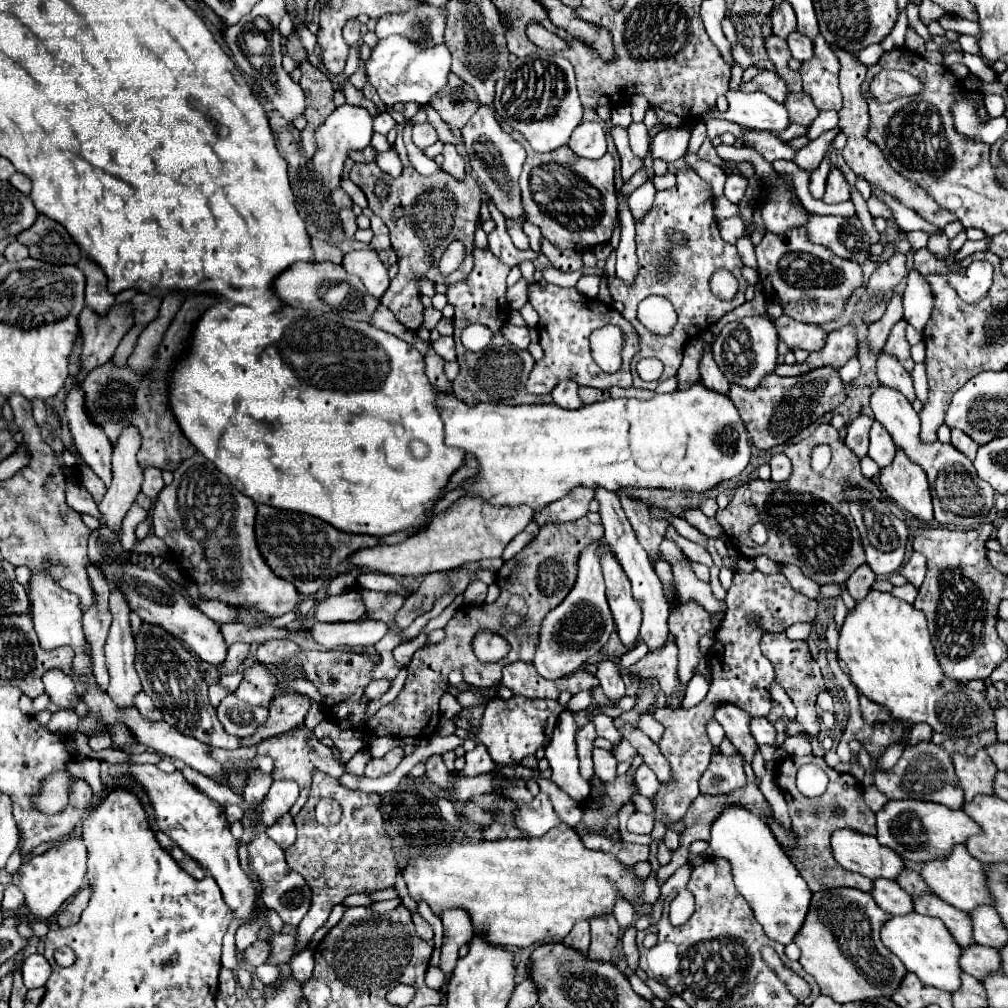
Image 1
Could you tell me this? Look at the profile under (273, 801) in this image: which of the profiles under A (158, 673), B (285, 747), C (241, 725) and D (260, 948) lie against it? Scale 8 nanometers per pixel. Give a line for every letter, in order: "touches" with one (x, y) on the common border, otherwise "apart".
A: apart
B: touches (297, 785)
C: apart
D: apart

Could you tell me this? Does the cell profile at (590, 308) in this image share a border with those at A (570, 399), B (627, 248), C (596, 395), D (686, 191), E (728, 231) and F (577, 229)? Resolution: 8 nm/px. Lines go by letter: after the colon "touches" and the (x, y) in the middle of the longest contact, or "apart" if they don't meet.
A: touches (562, 381)
B: apart
C: touches (594, 387)
D: touches (637, 345)
E: apart
F: apart

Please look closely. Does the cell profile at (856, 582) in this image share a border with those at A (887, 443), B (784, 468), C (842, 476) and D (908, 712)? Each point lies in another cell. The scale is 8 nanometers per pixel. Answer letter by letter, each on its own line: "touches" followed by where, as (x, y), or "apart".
A: apart
B: apart
C: touches (854, 571)
D: touches (865, 596)

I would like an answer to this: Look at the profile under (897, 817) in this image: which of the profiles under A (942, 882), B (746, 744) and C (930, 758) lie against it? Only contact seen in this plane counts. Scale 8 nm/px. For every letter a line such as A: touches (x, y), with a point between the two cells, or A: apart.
A: touches (944, 858)
B: apart
C: touches (927, 800)

